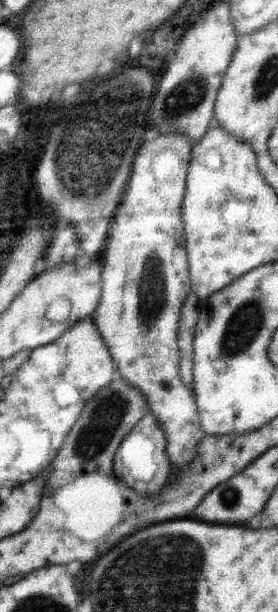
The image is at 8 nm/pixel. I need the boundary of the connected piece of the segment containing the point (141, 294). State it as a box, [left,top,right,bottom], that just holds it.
[90,132,206,470]

